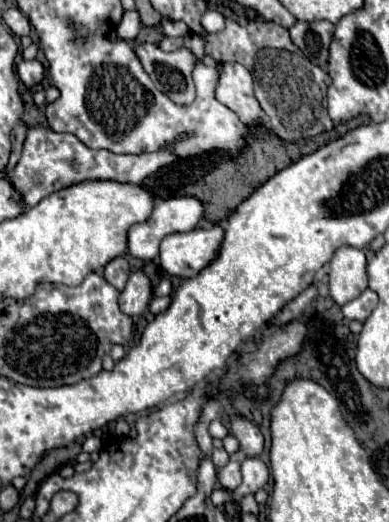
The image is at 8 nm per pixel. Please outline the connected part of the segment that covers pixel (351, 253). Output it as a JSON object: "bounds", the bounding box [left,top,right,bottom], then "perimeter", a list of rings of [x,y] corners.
{"bounds":[329,247,367,307],"perimeter":[[[341,247],[329,263],[329,293],[331,299],[343,307],[363,293],[367,287],[365,253],[355,247]]]}

